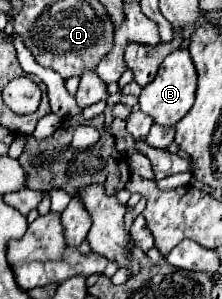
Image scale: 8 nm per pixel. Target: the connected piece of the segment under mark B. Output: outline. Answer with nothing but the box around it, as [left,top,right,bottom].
[140,49,196,127]

